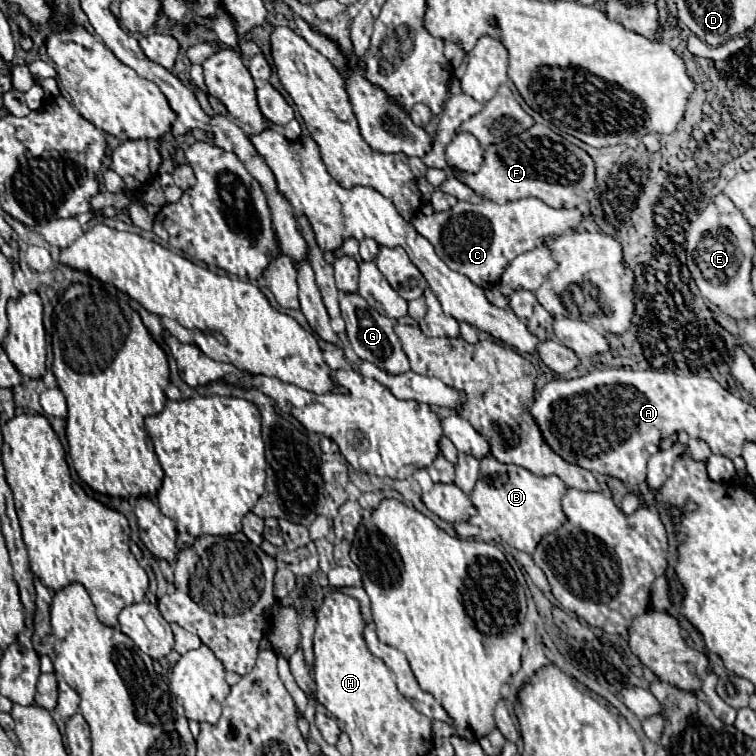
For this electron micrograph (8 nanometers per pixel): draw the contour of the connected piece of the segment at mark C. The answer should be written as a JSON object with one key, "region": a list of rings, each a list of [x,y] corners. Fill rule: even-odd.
{"region":[[[535,197],[507,201],[503,205],[493,201],[481,201],[477,205],[459,201],[455,207],[429,217],[419,211],[413,215],[411,223],[435,247],[435,253],[449,269],[463,273],[477,287],[489,289],[499,281],[505,265],[509,265],[513,257],[539,247],[541,237],[577,229],[581,223],[581,211],[553,209]]]}

